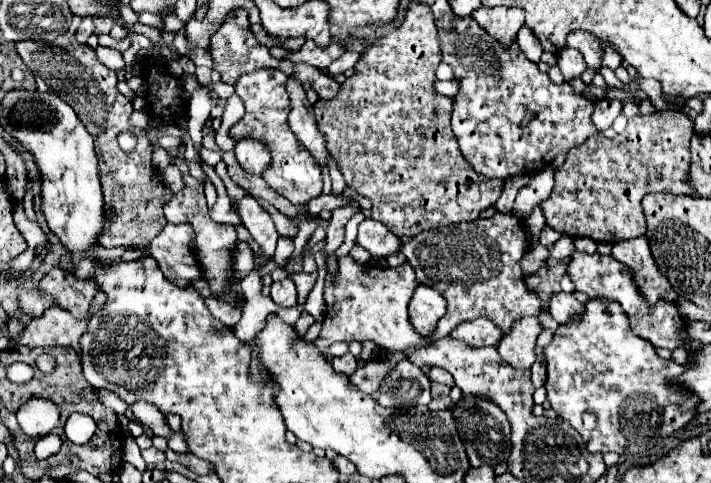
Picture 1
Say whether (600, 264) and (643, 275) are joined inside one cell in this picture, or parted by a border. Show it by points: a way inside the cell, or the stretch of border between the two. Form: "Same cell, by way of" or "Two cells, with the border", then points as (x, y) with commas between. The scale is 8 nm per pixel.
Two cells, with the border (611, 255), (617, 262), (623, 263), (629, 269), (633, 282), (636, 282), (638, 293), (649, 305), (649, 308), (655, 308), (661, 300), (676, 304)

